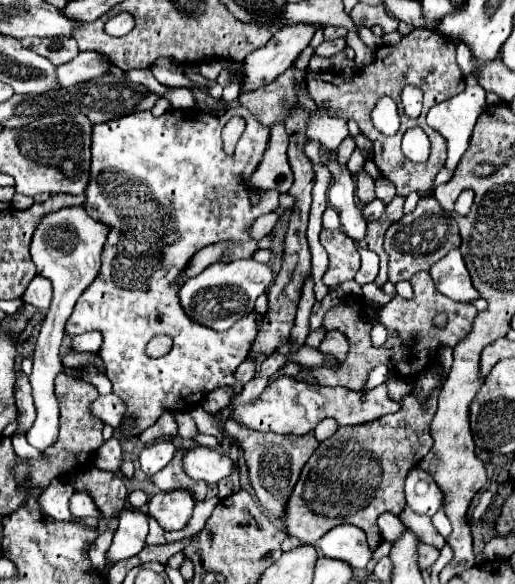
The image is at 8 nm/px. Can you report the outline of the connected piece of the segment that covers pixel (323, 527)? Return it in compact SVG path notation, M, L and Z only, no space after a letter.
M445 346L440 348L437 357L443 364L443 380L435 390L435 394L425 402L419 404L419 400L409 394L401 400L401 412L397 414L387 414L379 420L373 420L369 424L359 424L359 426L339 426L335 436L331 440L319 442L317 452L309 458L305 468L301 470L301 478L293 490L293 496L289 498L287 510L285 510L285 530L299 538L303 544L317 544L329 528L339 526L339 524L355 524L367 534L369 548L375 550L381 544L381 534L377 528L377 518L383 512L399 514L405 508L405 494L403 494L403 482L407 472L417 466L417 462L431 450L433 442L429 436L429 424L433 420L433 412L437 410L437 394L439 394L443 382L445 381L449 368L453 363L453 348Z

